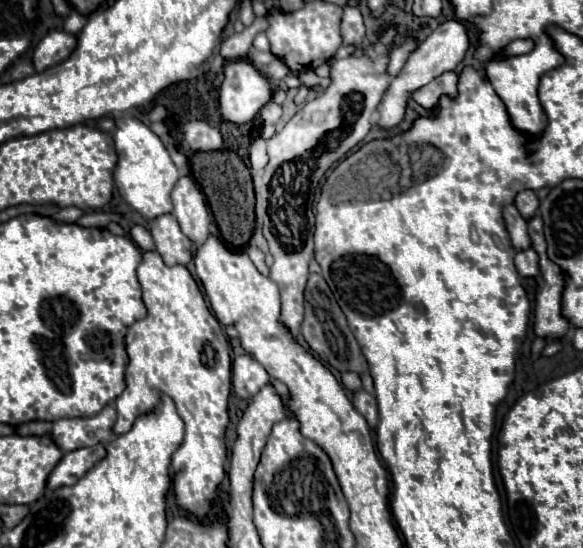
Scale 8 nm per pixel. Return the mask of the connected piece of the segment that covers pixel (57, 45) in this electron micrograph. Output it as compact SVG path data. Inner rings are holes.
M50 32L38 44L38 50L34 48L32 64L34 64L36 72L42 72L44 68L50 68L50 66L66 60L74 48L76 48L76 36L72 36L68 32Z

